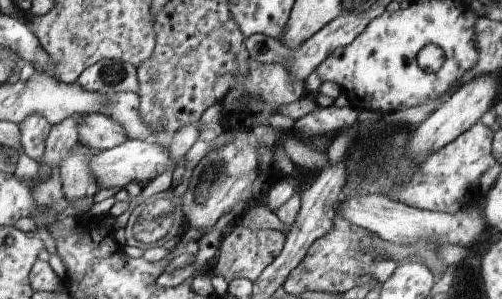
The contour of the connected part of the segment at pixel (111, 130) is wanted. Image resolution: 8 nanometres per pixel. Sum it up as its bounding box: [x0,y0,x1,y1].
[78,112,128,151]

